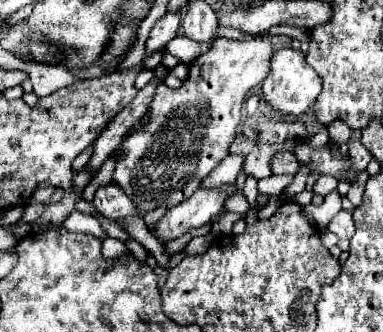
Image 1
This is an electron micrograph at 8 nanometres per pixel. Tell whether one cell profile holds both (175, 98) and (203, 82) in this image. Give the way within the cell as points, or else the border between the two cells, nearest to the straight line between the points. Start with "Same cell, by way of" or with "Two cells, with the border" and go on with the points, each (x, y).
Same cell, by way of (196, 97)

